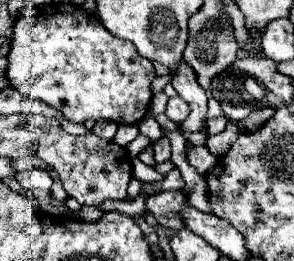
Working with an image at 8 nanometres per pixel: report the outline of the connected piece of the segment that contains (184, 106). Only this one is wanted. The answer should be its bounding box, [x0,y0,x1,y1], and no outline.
[166,95,190,123]

